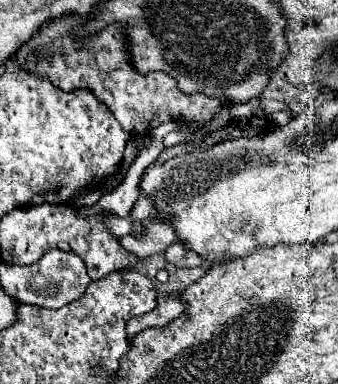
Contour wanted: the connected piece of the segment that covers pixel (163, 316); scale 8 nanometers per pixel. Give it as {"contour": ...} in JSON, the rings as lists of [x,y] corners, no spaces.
{"contour":[[[173,292],[173,294],[163,294],[159,296],[159,302],[155,306],[153,312],[147,312],[143,316],[135,316],[129,320],[127,326],[127,336],[135,338],[139,332],[147,330],[147,328],[155,328],[155,326],[167,326],[173,318],[177,318],[179,314],[183,314],[185,310],[185,302],[179,298],[181,292]]]}

